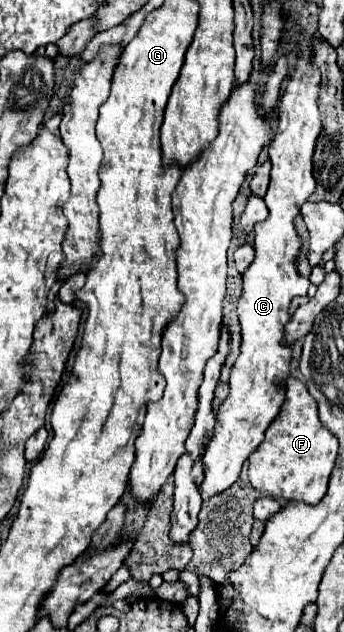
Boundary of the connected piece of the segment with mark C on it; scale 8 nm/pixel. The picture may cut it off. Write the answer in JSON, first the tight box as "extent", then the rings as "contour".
{"extent":[201,40,321,500],"contour":[[[307,40],[297,44],[297,62],[295,62],[293,74],[289,78],[289,84],[287,84],[283,96],[279,98],[279,102],[275,106],[277,130],[275,130],[275,136],[269,144],[269,160],[273,164],[273,168],[271,168],[271,184],[269,184],[269,190],[265,194],[269,218],[265,222],[259,222],[253,230],[255,232],[255,262],[243,274],[243,294],[241,294],[239,308],[237,308],[237,316],[239,316],[241,330],[243,330],[241,354],[231,368],[231,378],[229,378],[231,394],[219,406],[215,436],[205,450],[205,478],[201,482],[201,498],[203,500],[209,500],[211,496],[225,492],[227,488],[231,488],[239,480],[239,472],[241,472],[243,462],[261,444],[267,426],[279,414],[281,404],[285,400],[285,392],[281,388],[277,388],[277,380],[285,380],[289,376],[289,362],[291,362],[291,348],[281,344],[281,340],[285,336],[285,324],[291,318],[287,308],[295,296],[305,296],[307,288],[309,288],[309,280],[303,278],[301,274],[297,274],[297,270],[295,270],[295,258],[299,254],[301,242],[299,242],[299,236],[295,232],[293,220],[299,214],[297,212],[299,204],[303,204],[315,190],[313,152],[315,152],[317,136],[321,132],[321,118],[319,118],[319,110],[317,110],[317,90],[319,90],[321,78],[317,74],[317,66],[311,66],[311,58],[313,58],[311,50],[313,50],[313,46]]]}

